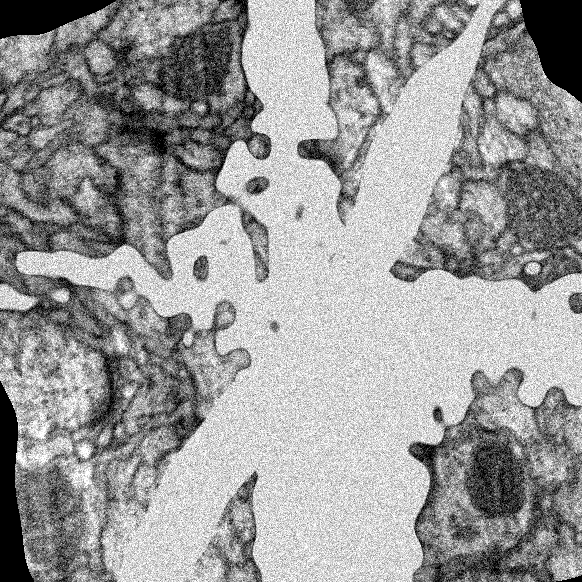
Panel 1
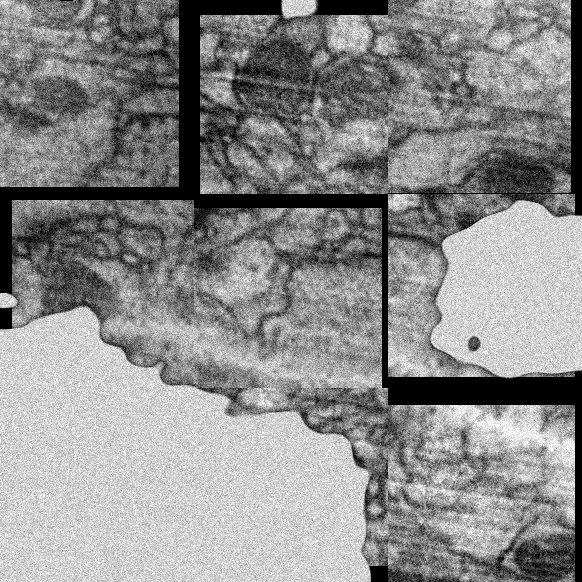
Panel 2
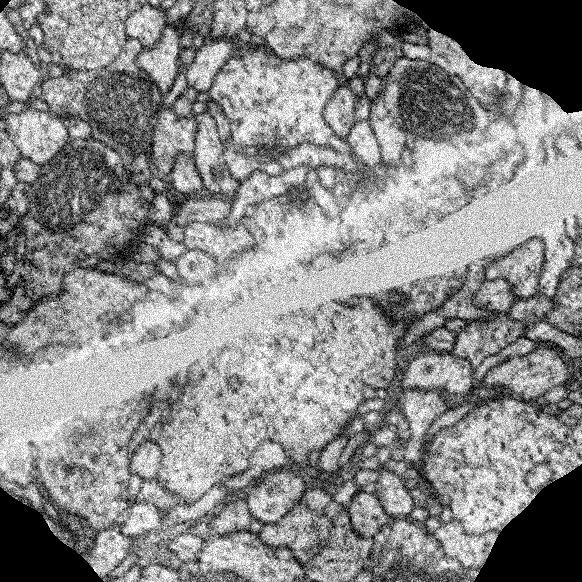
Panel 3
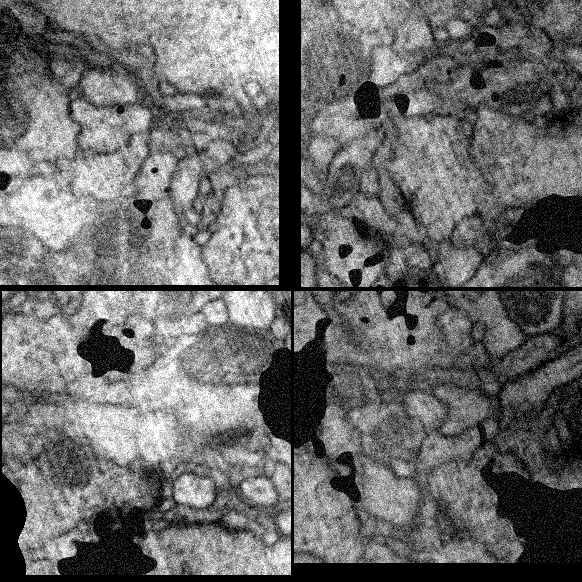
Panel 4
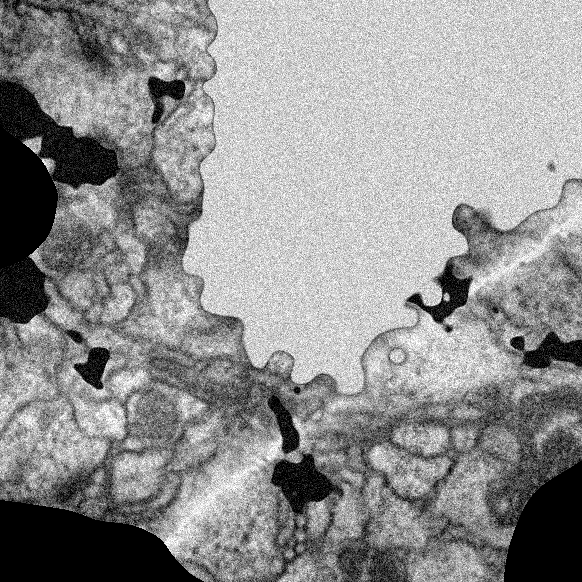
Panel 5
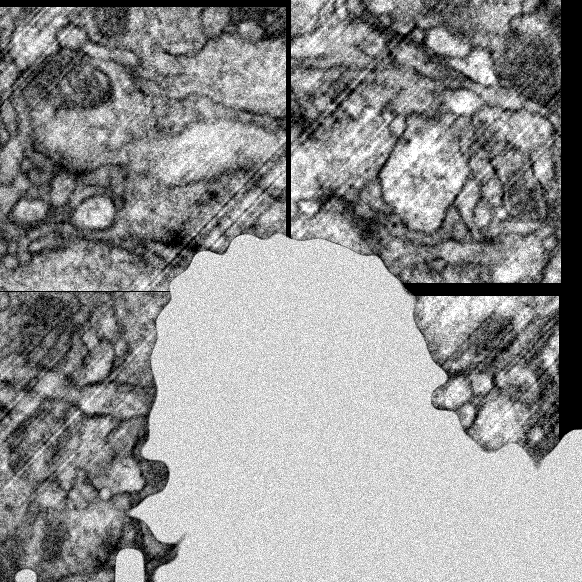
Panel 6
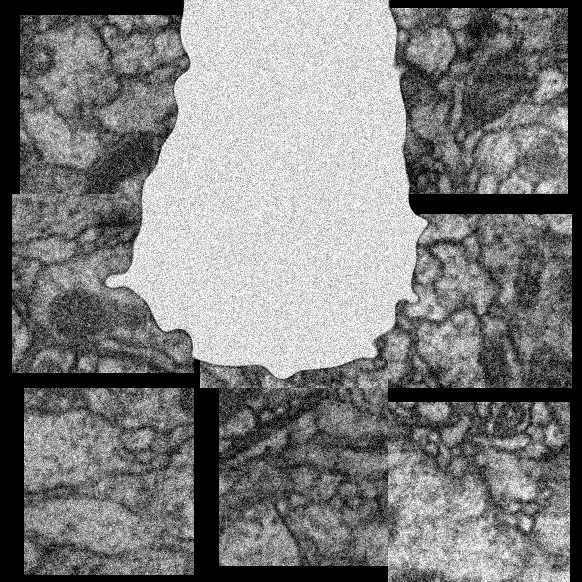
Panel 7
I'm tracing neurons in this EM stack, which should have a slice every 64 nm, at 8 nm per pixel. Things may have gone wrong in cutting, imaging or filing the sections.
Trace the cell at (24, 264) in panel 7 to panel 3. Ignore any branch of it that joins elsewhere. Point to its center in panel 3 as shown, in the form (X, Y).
(154, 490)

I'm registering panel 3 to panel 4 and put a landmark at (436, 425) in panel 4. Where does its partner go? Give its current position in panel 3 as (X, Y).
(517, 296)

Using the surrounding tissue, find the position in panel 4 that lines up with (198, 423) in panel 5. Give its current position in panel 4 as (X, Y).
(349, 431)

